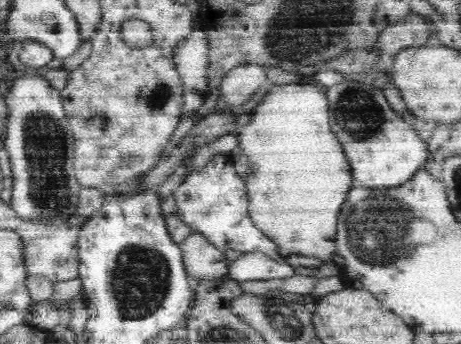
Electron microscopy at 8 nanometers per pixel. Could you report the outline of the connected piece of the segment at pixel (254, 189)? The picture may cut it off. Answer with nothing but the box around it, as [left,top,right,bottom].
[236,84,356,263]

